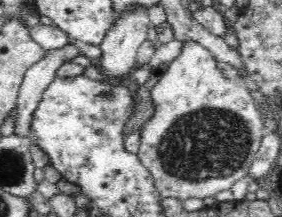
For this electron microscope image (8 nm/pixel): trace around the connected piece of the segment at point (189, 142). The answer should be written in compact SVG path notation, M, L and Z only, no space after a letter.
M183 42L181 52L169 62L165 72L158 72L158 79L149 88L151 116L138 129L139 163L146 168L152 179L152 188L158 198L204 199L216 196L231 187L248 172L254 156L265 135L262 114L247 86L229 77L217 68L212 53L198 42Z

